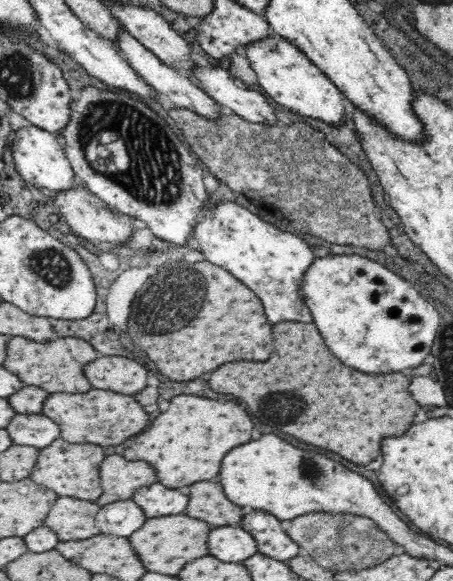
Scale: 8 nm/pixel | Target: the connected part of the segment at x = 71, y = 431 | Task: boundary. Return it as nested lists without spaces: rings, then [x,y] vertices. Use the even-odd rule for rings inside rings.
[[[91,389],[89,393],[57,393],[49,395],[43,405],[43,415],[51,417],[61,427],[61,437],[69,443],[97,443],[107,445],[109,433],[105,431],[125,431],[125,439],[131,435],[141,433],[149,425],[149,415],[143,407],[129,395]]]

